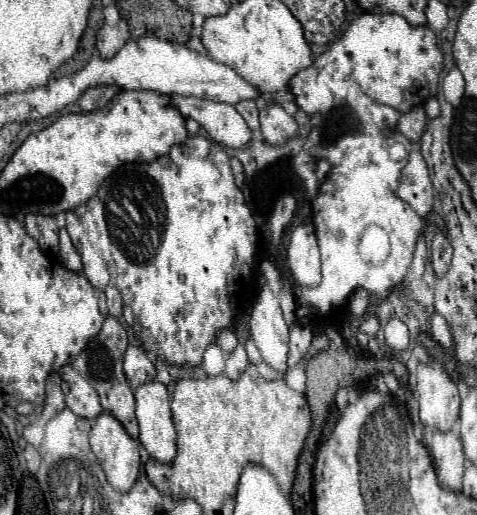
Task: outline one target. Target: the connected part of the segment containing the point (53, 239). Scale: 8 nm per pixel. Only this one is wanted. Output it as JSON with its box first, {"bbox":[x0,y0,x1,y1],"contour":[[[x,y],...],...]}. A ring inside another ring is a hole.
{"bbox":[24,212,66,252],"contour":[[[61,212],[55,218],[43,214],[29,214],[25,218],[24,226],[27,228],[27,234],[35,238],[45,252],[57,252],[59,250],[59,229],[65,228],[65,224],[66,212]]]}

